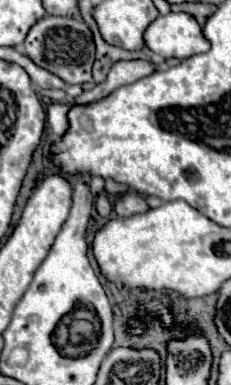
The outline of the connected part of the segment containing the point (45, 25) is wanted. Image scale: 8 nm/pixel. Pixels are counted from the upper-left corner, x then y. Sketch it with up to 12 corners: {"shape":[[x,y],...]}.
{"shape":[[45,16],[25,54],[65,84],[91,82],[95,44],[81,20]]}

